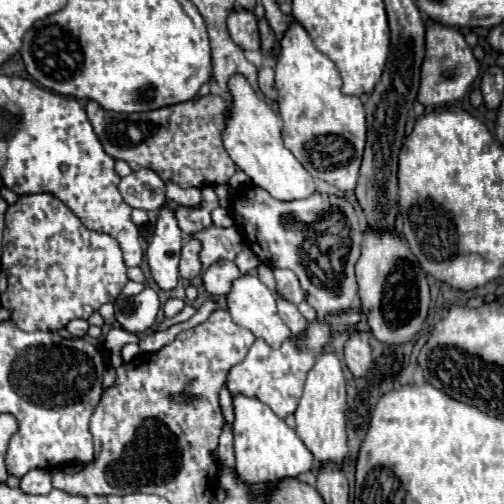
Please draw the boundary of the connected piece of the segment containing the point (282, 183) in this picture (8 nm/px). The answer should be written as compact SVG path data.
M234 75L230 87L232 109L224 131L224 149L232 161L254 181L254 185L266 189L274 199L296 201L316 193L314 177L302 167L302 163L284 147L282 119L272 107L262 101L242 75Z

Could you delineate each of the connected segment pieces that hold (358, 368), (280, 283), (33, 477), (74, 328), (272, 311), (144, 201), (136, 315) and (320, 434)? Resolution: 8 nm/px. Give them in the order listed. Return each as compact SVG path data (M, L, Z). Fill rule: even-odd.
M354 331L344 345L344 361L354 377L364 377L372 367L372 349L364 331Z
M274 269L274 277L276 277L276 287L278 287L278 293L292 301L292 303L302 303L306 299L306 293L304 289L300 287L300 281L296 277L294 271L290 269Z
M30 469L20 479L20 489L24 493L32 493L32 495L46 495L46 493L50 493L52 491L50 473L46 469Z
M74 319L74 321L70 321L68 325L66 325L66 329L74 335L74 337L86 337L86 331L88 331L88 321L84 321L84 319Z
M242 275L240 279L236 279L232 291L228 293L228 311L232 315L232 319L240 325L246 327L254 333L254 337L264 339L270 347L280 347L280 343L284 339L288 339L292 333L288 329L288 325L278 317L276 311L276 301L272 291L268 291L268 287L264 287L264 283L260 283L258 277L252 275Z
M152 169L132 171L120 181L120 193L130 207L156 211L166 201L166 185Z
M144 287L142 293L134 297L124 297L116 303L116 319L128 333L142 335L148 329L152 329L158 309L160 301L156 291Z
M322 353L308 371L304 393L296 409L296 433L312 451L318 465L334 461L342 465L348 453L346 439L346 377L336 353Z

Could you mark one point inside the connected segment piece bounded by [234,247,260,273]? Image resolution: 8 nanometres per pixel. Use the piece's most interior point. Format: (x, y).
(246, 260)

